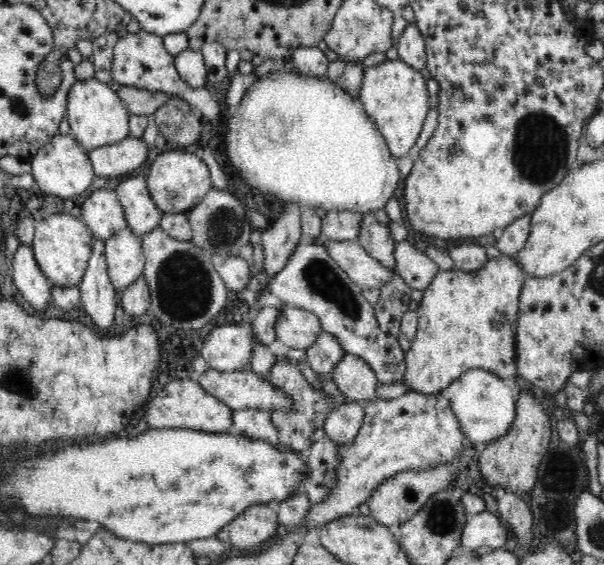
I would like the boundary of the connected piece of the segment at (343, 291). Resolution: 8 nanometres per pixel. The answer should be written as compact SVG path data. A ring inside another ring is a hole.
M304 238L288 257L288 262L267 285L267 290L277 296L284 306L302 308L318 317L321 328L332 333L344 352L362 357L374 370L382 384L402 383L406 378L405 353L394 334L380 330L374 317L374 308L363 297L363 289L356 285L340 266L327 254L318 238Z

